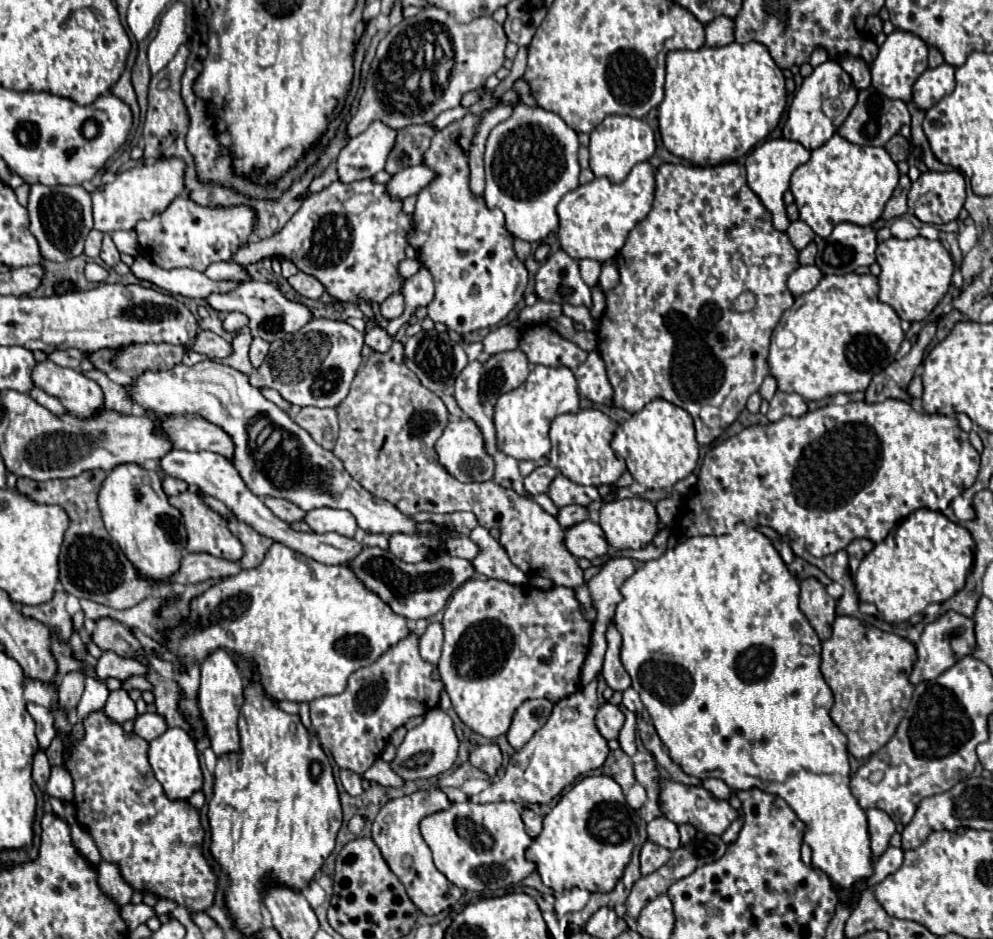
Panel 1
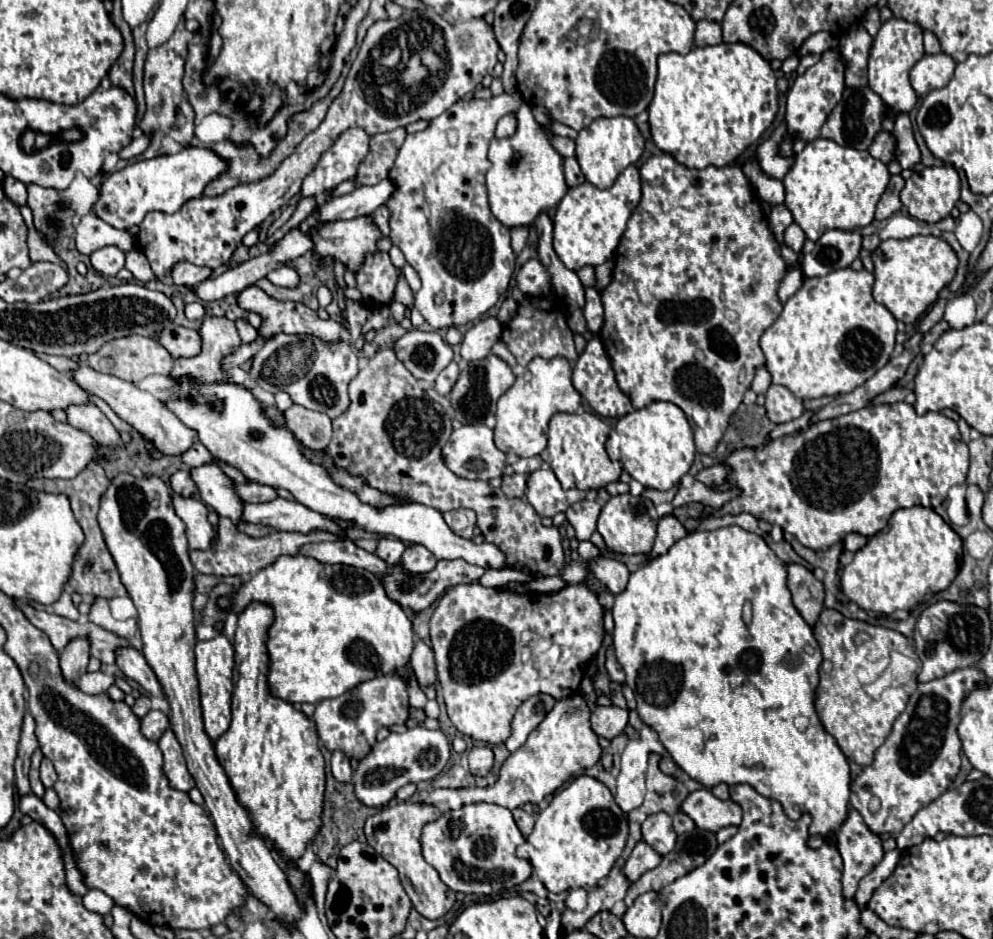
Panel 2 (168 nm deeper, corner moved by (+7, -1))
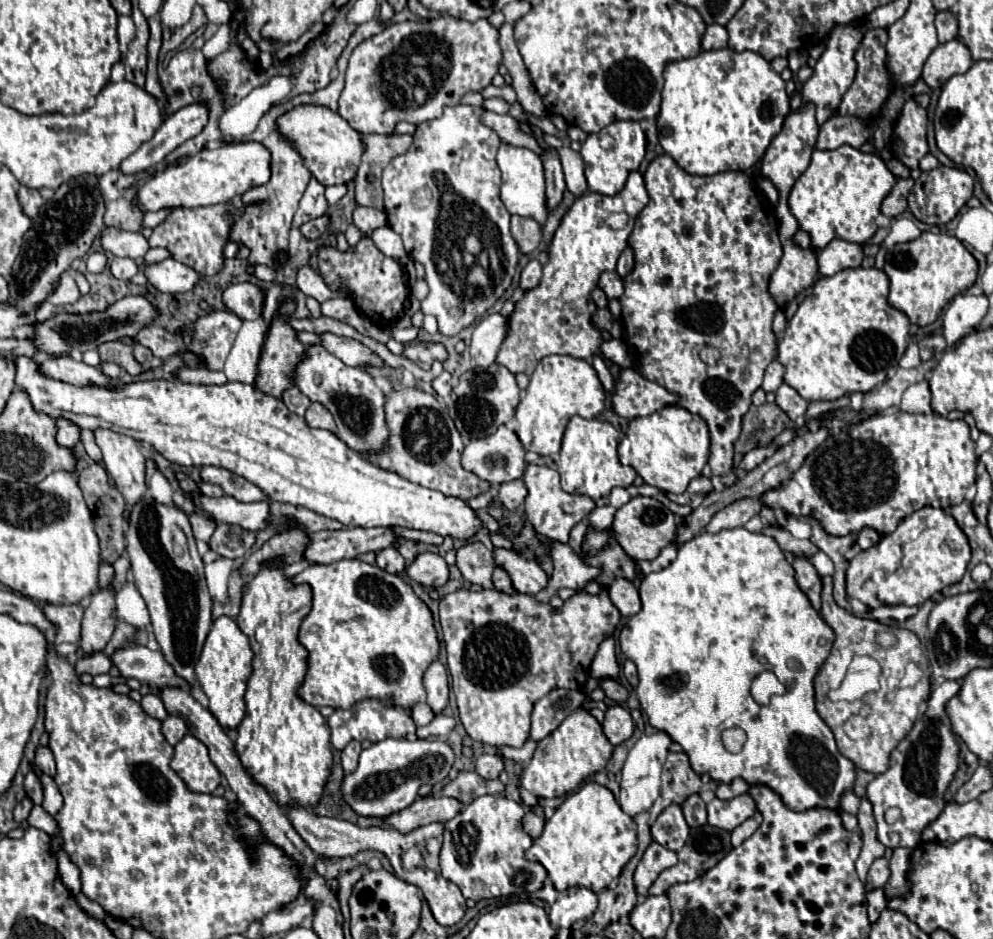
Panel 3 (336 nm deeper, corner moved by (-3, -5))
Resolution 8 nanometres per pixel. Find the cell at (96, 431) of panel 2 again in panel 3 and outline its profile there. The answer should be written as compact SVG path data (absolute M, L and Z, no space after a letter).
M97 429L95 439L103 451L103 465L107 473L113 477L125 501L133 507L145 497L147 491L145 457L139 451L139 443L109 429Z

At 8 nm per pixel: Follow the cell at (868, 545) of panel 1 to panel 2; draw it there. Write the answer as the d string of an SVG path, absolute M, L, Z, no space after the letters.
M851 533L851 535L847 535L847 537L843 539L843 545L845 545L845 549L847 549L847 551L851 551L851 553L859 551L859 549L861 549L865 543L867 543L867 537L863 537L863 535L857 535L857 533Z

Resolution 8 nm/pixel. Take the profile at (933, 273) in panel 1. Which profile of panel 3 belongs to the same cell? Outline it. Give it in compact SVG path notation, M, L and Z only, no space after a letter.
M921 233L919 239L899 243L885 257L885 269L889 275L889 305L903 311L911 323L929 325L937 321L943 307L953 301L955 295L967 291L977 279L977 259L965 249L965 245L949 233Z

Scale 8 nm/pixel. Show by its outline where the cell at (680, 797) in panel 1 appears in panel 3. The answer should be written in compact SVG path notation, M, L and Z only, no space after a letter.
M743 793L731 801L721 801L721 799L713 799L707 805L707 813L709 813L709 825L725 829L725 831L733 831L737 825L741 825L745 819L749 819L755 813L755 801L749 793Z

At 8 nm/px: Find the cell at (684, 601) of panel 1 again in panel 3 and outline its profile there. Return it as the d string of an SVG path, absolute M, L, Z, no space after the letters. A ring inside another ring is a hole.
M735 527L735 529L723 529L719 533L707 533L703 531L701 535L693 537L691 541L687 541L679 551L677 551L677 559L657 571L657 573L649 573L639 587L639 595L643 601L643 607L637 615L629 617L627 623L623 625L621 633L619 633L619 647L623 651L623 655L627 659L631 659L637 665L639 671L639 685L635 689L637 699L641 703L641 709L647 713L649 723L659 729L665 731L675 743L679 743L683 747L683 751L689 755L691 767L695 773L703 775L711 775L715 781L721 783L731 783L735 777L743 777L749 783L763 783L769 785L775 793L779 793L785 801L785 805L793 811L805 811L811 807L829 807L829 809L839 809L839 801L841 801L841 793L849 791L855 783L855 765L843 757L835 745L833 733L831 729L825 725L825 721L817 715L815 711L815 697L813 697L813 677L817 675L821 663L827 659L833 641L835 641L835 633L831 631L831 627L827 627L827 623L821 619L821 615L815 611L815 607L811 605L811 601L807 599L807 595L799 589L797 581L795 581L795 571L791 567L791 563L785 559L783 551L779 549L777 541L773 537L761 535L761 533L751 533L743 527ZM793 663L799 663L799 669L793 669ZM761 671L773 671L777 675L777 679L787 687L787 693L783 695L775 695L775 699L771 699L771 703L767 707L757 705L749 693L751 681L761 673ZM729 727L741 727L747 733L747 743L745 747L733 755L729 753L723 743L721 743L721 731L729 729Z

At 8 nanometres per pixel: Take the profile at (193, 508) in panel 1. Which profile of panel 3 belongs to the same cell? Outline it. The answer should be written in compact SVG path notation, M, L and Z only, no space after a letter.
M193 513L193 515L189 517L189 521L191 521L191 527L193 527L195 539L209 541L209 537L211 537L213 531L215 531L215 521L209 519L209 517L205 517L205 515L201 515L201 513Z

